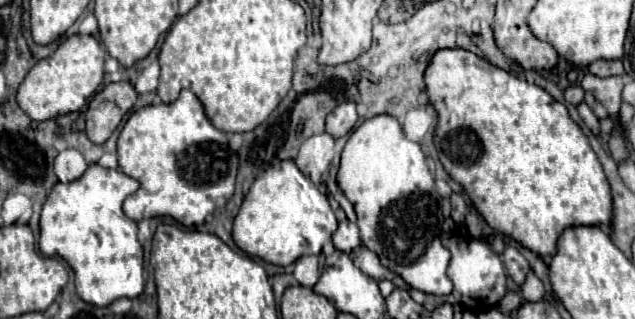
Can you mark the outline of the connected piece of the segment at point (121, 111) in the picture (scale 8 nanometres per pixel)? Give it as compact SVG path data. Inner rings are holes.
M114 82L100 90L86 110L86 134L94 144L102 144L118 128L124 114L134 106L138 94L130 82Z

